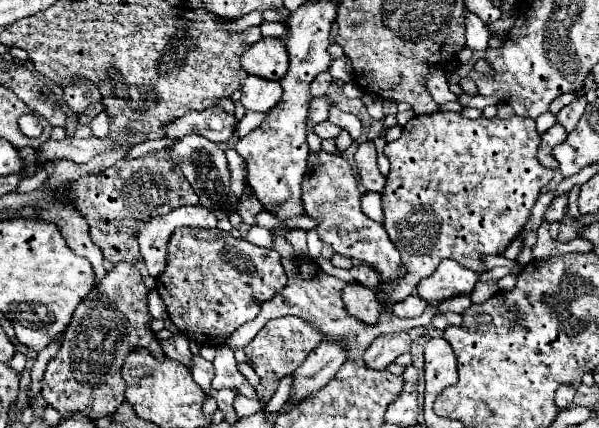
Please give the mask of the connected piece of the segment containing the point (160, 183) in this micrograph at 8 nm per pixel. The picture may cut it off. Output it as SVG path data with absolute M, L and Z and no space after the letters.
M164 150L148 152L136 160L120 160L118 164L106 168L100 174L88 174L74 182L70 182L70 190L66 190L70 198L74 198L74 208L86 218L94 244L104 252L104 258L112 264L140 260L138 238L134 230L138 230L138 222L144 222L152 216L168 214L180 206L198 204L198 196L192 186L186 182L182 172L168 160Z

